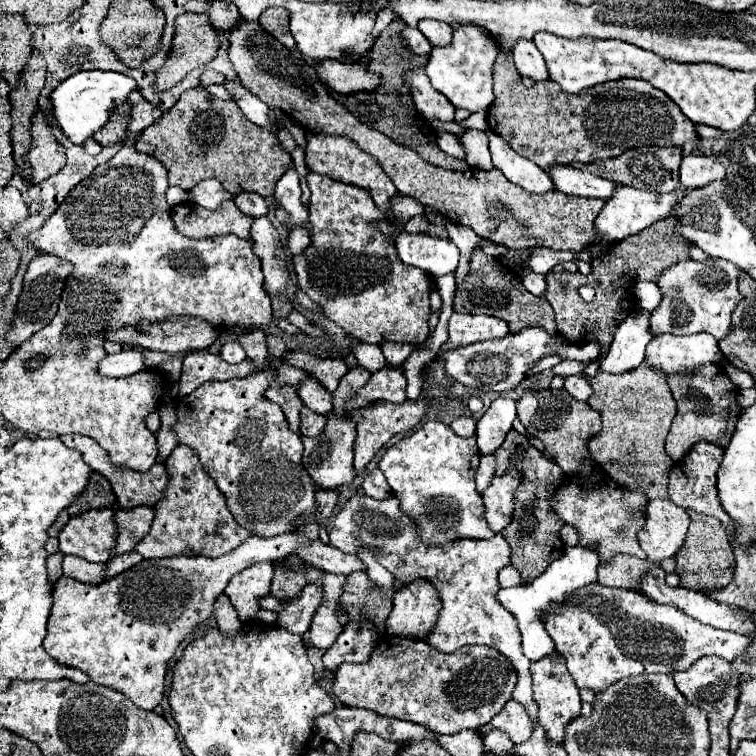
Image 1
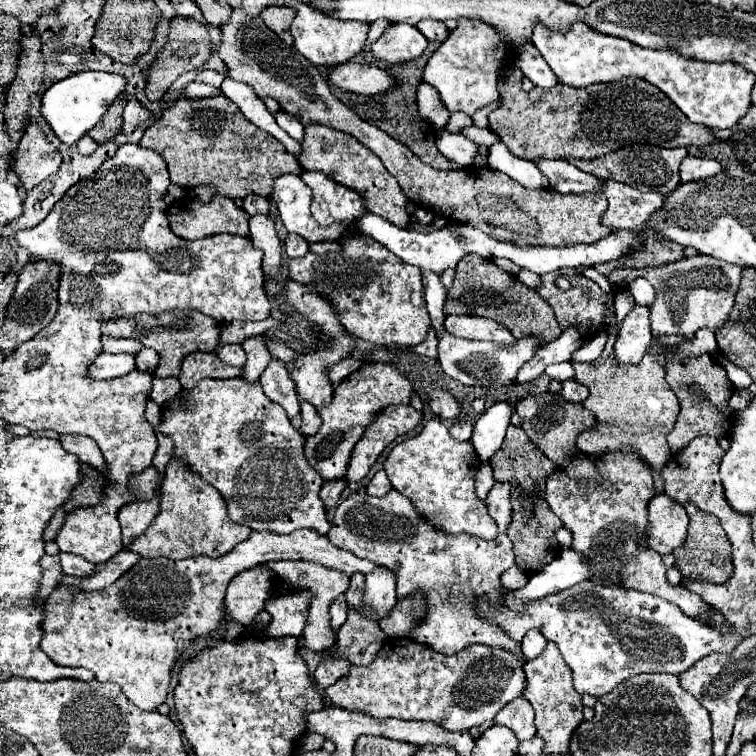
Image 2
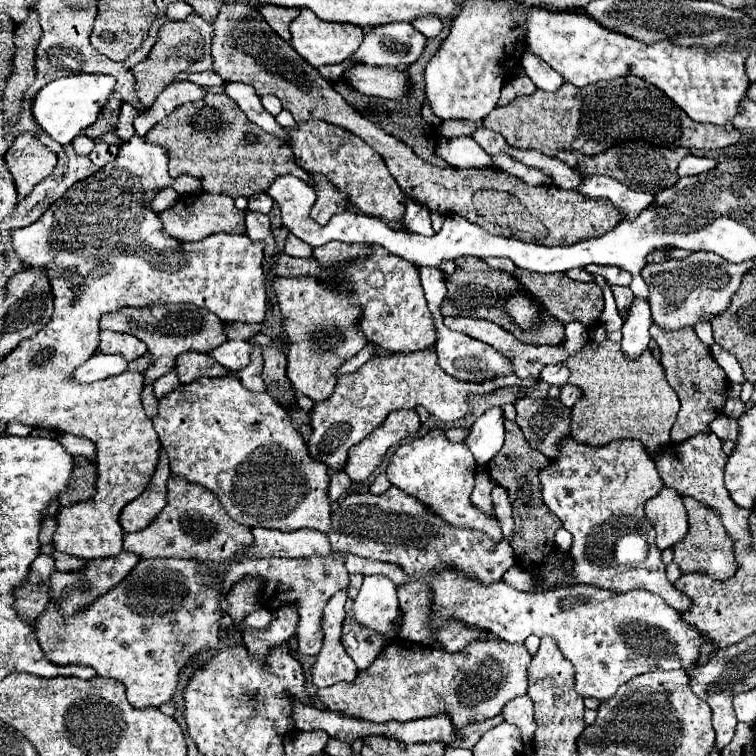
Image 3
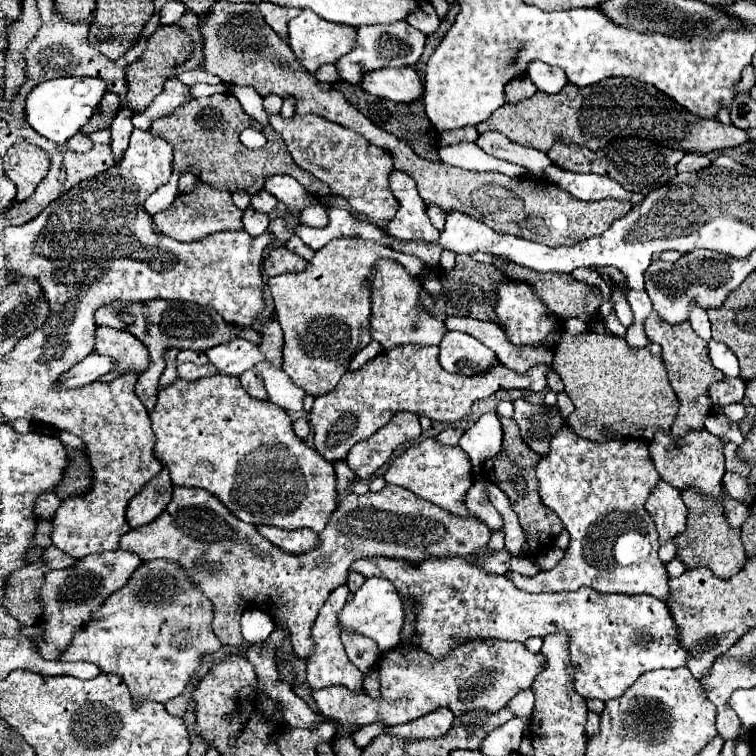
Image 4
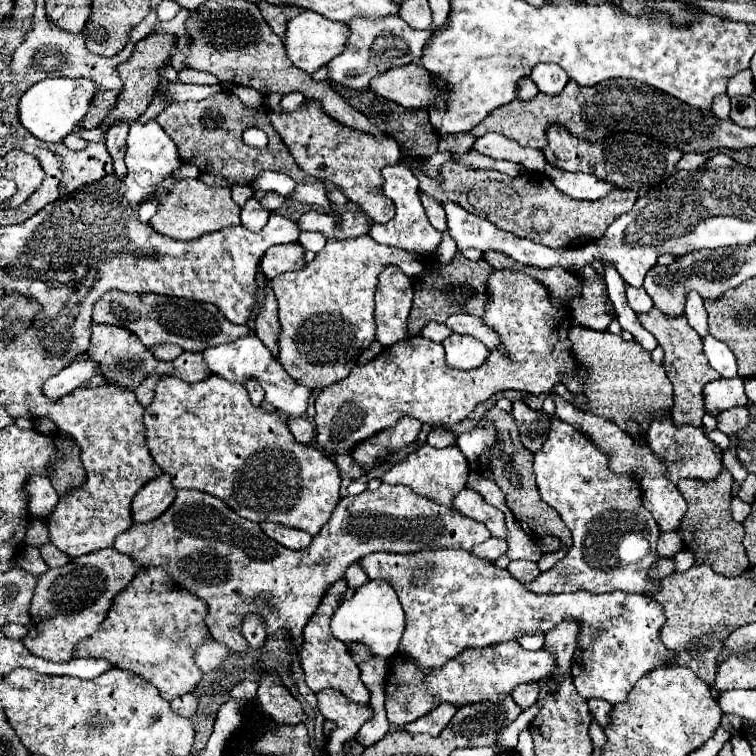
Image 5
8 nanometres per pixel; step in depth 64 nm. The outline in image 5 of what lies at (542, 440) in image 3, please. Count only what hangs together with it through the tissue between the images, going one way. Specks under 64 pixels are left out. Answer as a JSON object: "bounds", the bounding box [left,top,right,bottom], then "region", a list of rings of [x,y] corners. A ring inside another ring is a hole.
{"bounds":[512,400,552,452],"region":[[[514,400],[512,416],[520,430],[520,440],[522,440],[524,448],[528,448],[530,452],[540,450],[544,432],[548,432],[548,424],[552,418],[548,414],[544,414],[542,410],[536,412],[536,410],[528,408],[522,400]]]}

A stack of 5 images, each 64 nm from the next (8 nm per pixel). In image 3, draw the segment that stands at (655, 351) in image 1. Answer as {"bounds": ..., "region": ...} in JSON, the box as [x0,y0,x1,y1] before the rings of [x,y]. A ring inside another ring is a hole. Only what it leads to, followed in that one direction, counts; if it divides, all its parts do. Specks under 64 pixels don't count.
{"bounds":[694,320,714,346],"region":[[[698,320],[694,324],[694,330],[696,330],[696,336],[706,344],[706,346],[712,346],[714,344],[714,338],[712,338],[712,328],[706,320]]]}

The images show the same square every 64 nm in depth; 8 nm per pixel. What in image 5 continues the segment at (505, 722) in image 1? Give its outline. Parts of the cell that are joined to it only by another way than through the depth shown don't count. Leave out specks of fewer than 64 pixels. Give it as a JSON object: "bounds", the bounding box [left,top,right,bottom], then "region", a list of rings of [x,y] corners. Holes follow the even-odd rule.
{"bounds":[512,680,542,710],"region":[[[538,680],[538,682],[526,682],[526,684],[518,684],[518,686],[514,686],[514,690],[512,690],[512,696],[514,696],[514,700],[526,710],[528,706],[532,706],[536,700],[538,700],[538,694],[540,694],[540,682],[542,680]]]}

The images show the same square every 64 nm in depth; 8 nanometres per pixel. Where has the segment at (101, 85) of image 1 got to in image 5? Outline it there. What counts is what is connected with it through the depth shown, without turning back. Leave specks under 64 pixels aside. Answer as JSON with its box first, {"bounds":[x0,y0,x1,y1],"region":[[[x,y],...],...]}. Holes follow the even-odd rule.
{"bounds":[18,78,98,142],"region":[[[46,78],[32,84],[18,102],[20,124],[38,140],[44,142],[62,142],[68,136],[78,120],[82,120],[90,108],[92,96],[98,92],[92,80],[70,80],[70,78]]]}

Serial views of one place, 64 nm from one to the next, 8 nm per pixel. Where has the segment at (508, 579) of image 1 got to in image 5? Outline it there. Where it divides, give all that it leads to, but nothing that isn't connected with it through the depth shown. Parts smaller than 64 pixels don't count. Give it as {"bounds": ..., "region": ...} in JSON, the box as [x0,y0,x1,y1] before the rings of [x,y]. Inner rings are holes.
{"bounds":[528,418,660,594],"region":[[[552,418],[550,432],[542,448],[534,454],[534,474],[540,496],[570,528],[574,544],[566,558],[552,570],[542,572],[528,590],[536,594],[560,594],[586,590],[604,592],[656,592],[660,582],[648,580],[648,568],[658,560],[658,524],[642,506],[638,480],[608,472],[608,456],[596,450],[580,432],[560,418]]]}

